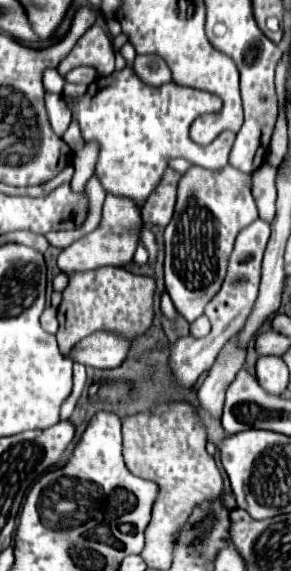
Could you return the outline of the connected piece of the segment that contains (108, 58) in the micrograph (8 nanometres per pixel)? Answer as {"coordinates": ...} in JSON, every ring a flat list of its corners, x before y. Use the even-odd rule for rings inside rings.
{"coordinates":[[93,25,77,41,77,45,67,55,67,59,61,61,57,71,61,75,65,75,67,71,71,71,73,67,79,67,79,65,95,67,99,75,111,75,113,73,113,69,115,69,115,53,113,53,113,47,111,47,111,41,109,41,107,33,99,25]]}

